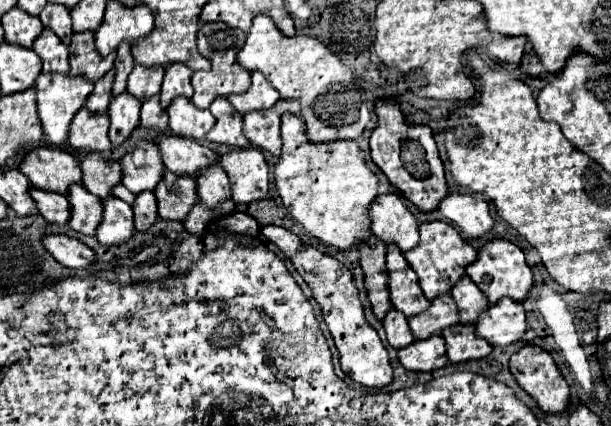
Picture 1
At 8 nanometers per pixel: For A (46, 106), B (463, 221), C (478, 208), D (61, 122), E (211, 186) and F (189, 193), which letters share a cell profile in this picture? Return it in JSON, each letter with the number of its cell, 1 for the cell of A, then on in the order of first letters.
{"A":1,"B":2,"C":2,"D":1,"E":3,"F":4}

